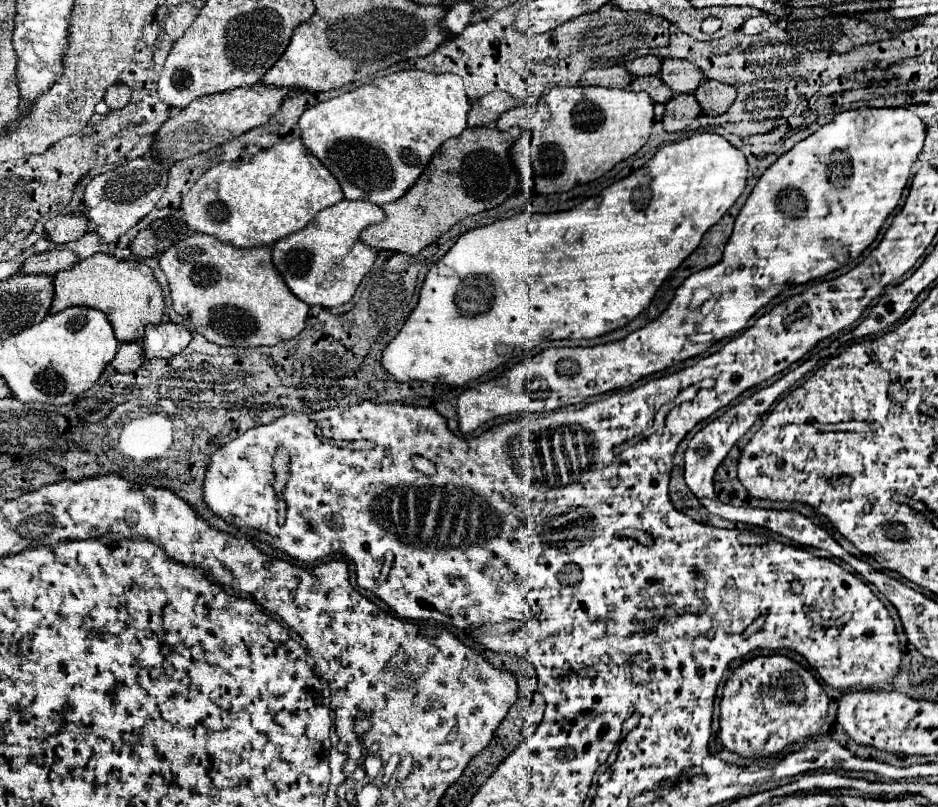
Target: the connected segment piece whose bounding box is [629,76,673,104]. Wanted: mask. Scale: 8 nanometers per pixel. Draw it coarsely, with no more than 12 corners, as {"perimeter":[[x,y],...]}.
{"perimeter":[[659,76],[633,78],[633,92],[647,92],[653,102],[665,104],[673,92]]}

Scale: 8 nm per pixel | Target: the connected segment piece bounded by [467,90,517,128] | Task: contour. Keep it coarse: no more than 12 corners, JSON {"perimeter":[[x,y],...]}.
{"perimeter":[[491,92],[471,104],[467,124],[491,126],[517,106],[507,92]]}

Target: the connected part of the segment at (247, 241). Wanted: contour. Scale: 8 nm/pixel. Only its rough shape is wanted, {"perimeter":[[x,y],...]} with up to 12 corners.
{"perimeter":[[281,142],[209,168],[181,198],[187,228],[271,246],[343,200]]}

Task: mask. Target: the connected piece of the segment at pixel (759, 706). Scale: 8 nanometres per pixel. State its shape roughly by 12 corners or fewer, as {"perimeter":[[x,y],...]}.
{"perimeter":[[783,654],[723,689],[721,743],[773,756],[817,736],[829,698]]}

